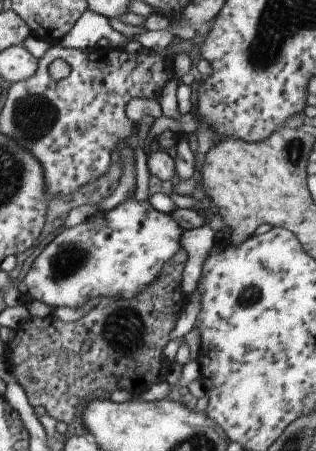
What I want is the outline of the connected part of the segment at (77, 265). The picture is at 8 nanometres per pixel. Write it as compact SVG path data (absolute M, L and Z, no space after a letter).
M131 198L123 200L109 212L97 212L78 225L64 229L53 237L31 263L25 277L18 285L19 299L27 305L31 301L41 301L51 307L77 307L89 297L102 295L113 298L130 298L138 294L141 288L161 273L164 261L167 261L177 249L182 248L177 238L183 230L166 212L157 211L152 200L142 203Z

